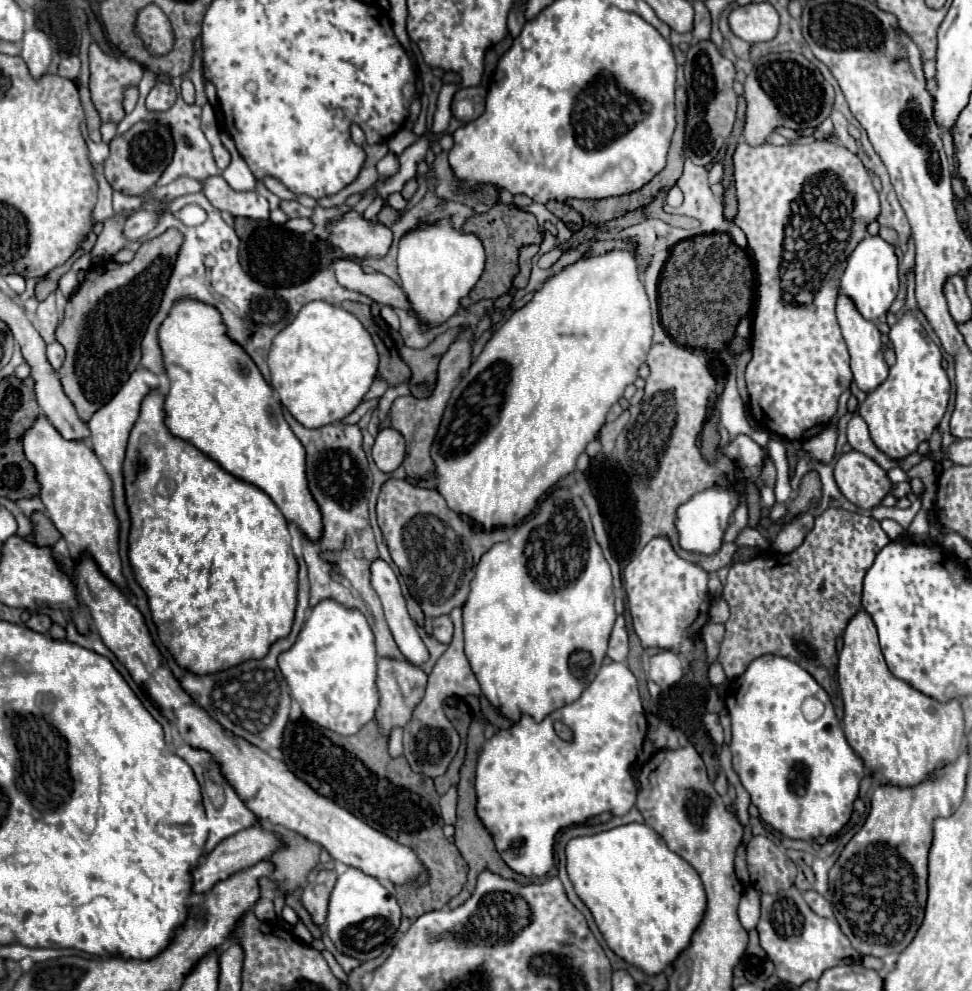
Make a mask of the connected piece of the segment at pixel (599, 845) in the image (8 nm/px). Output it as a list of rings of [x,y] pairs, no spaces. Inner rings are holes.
[[[630,822],[630,824],[624,824],[624,826],[616,826],[612,830],[604,830],[604,832],[598,832],[598,834],[592,834],[592,836],[578,836],[578,838],[572,838],[568,844],[566,844],[566,870],[568,870],[568,876],[570,876],[570,882],[574,884],[574,890],[576,894],[580,896],[580,900],[590,908],[606,944],[614,950],[616,956],[624,958],[626,962],[638,966],[640,970],[644,970],[646,974],[658,974],[662,972],[664,968],[670,966],[670,960],[674,960],[674,956],[678,956],[678,952],[682,952],[682,948],[686,948],[686,940],[690,940],[690,932],[694,932],[694,924],[698,924],[698,920],[702,920],[702,912],[706,910],[706,892],[704,892],[704,886],[702,886],[702,880],[700,876],[694,872],[694,868],[682,858],[678,856],[676,852],[672,852],[666,842],[662,840],[662,836],[658,836],[648,824],[638,824],[638,822]]]

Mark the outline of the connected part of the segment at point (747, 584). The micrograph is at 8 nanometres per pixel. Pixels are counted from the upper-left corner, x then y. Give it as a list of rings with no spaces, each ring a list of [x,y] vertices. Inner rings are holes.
[[[826,508],[816,520],[814,520],[814,528],[806,534],[804,542],[790,554],[780,554],[780,560],[776,558],[752,558],[748,562],[734,562],[730,566],[730,572],[728,572],[728,578],[726,578],[726,584],[724,584],[724,590],[728,590],[728,606],[730,606],[730,618],[726,620],[726,634],[724,634],[724,640],[722,640],[722,646],[720,646],[720,654],[718,654],[718,662],[722,664],[728,680],[734,680],[738,678],[752,660],[756,660],[758,656],[764,656],[764,654],[776,654],[776,656],[784,656],[796,664],[800,664],[804,670],[808,670],[808,674],[828,692],[832,704],[834,704],[834,710],[836,710],[836,716],[842,718],[842,698],[840,698],[840,690],[838,690],[838,674],[836,674],[836,668],[838,668],[838,652],[836,652],[836,638],[838,634],[844,632],[846,624],[850,618],[854,618],[854,614],[860,610],[860,600],[862,600],[862,576],[866,574],[866,568],[870,568],[870,564],[874,562],[874,556],[888,544],[888,536],[884,534],[884,530],[880,528],[880,522],[870,518],[870,516],[862,516],[858,512],[848,512],[844,508]]]

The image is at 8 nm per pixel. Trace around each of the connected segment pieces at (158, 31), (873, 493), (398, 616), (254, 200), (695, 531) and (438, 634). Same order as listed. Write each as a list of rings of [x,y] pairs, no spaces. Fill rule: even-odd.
[[[148,4],[146,8],[142,8],[142,12],[138,12],[136,32],[150,48],[150,52],[154,52],[154,56],[162,56],[174,46],[170,20],[166,20],[166,14],[154,4]]]
[[[856,450],[838,458],[834,476],[840,492],[862,510],[876,508],[894,488],[888,474],[872,458]]]
[[[380,558],[372,564],[372,588],[382,600],[386,622],[404,658],[412,666],[424,664],[430,654],[416,630],[414,620],[408,616],[406,600],[402,596],[402,588],[394,570]]]
[[[212,176],[204,180],[204,194],[218,210],[226,210],[234,216],[264,220],[270,214],[266,198],[256,192],[236,192],[222,176]]]
[[[714,486],[706,492],[700,492],[698,496],[690,498],[686,504],[682,504],[676,512],[676,528],[680,532],[680,546],[690,552],[698,554],[714,554],[718,552],[722,544],[722,536],[728,528],[728,522],[732,518],[732,512],[738,506],[738,494],[734,488],[728,486]]]
[[[450,616],[434,618],[432,626],[434,626],[434,638],[442,644],[450,644],[450,640],[452,640],[452,620],[450,620]]]

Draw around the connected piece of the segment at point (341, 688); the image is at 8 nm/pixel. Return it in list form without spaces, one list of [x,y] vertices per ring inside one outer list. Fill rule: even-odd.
[[[332,598],[312,608],[296,642],[278,656],[280,670],[302,714],[318,726],[330,728],[342,736],[358,732],[374,718],[378,708],[376,660],[374,634],[364,614]]]

